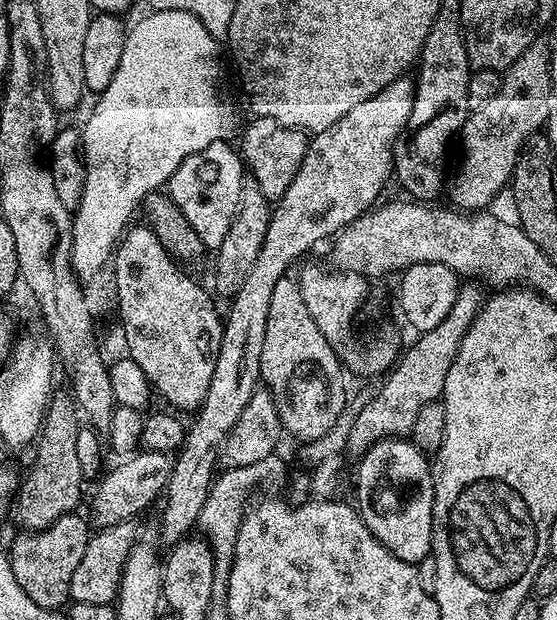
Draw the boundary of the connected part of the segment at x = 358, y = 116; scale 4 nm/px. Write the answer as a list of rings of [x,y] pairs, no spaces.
[[[405,75],[394,79],[394,83],[382,87],[378,95],[370,95],[366,103],[358,103],[358,107],[342,115],[342,119],[338,119],[334,127],[326,127],[326,131],[315,134],[309,140],[306,159],[302,159],[302,167],[298,175],[294,175],[294,183],[290,183],[286,195],[282,195],[280,200],[275,202],[270,227],[266,227],[262,251],[258,251],[254,267],[250,267],[246,279],[240,284],[240,289],[231,298],[232,306],[229,307],[228,313],[226,309],[226,316],[223,318],[224,334],[214,363],[214,379],[210,381],[206,399],[195,414],[196,422],[187,426],[184,443],[175,454],[172,474],[162,497],[164,519],[160,523],[160,537],[165,541],[165,546],[177,545],[197,528],[202,507],[206,507],[206,495],[212,490],[212,482],[218,473],[220,448],[224,446],[224,441],[238,423],[238,419],[242,419],[242,411],[246,411],[250,399],[261,384],[259,363],[274,287],[289,272],[288,268],[301,260],[299,257],[303,253],[310,252],[323,237],[335,238],[340,230],[357,221],[363,213],[369,212],[381,200],[380,192],[387,187],[388,180],[391,182],[394,177],[392,149],[410,119],[410,107],[414,107],[415,94],[416,82],[411,76]]]

